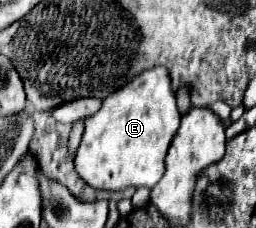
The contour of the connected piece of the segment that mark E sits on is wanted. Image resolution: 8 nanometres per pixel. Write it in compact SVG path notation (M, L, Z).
M147 69L119 91L107 95L99 113L85 121L85 133L73 161L75 171L93 189L151 189L165 173L165 155L179 129L179 121L181 113L175 105L167 69Z

